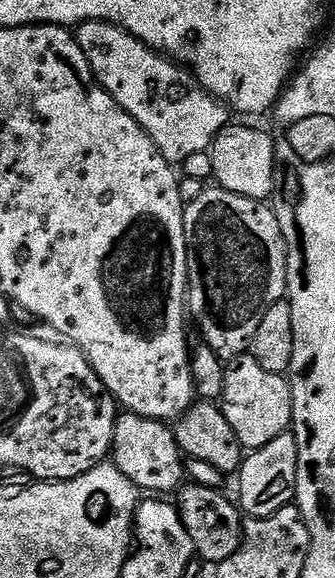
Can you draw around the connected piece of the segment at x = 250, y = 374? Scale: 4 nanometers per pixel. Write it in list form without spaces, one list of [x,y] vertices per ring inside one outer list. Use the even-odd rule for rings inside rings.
[[[250,352],[239,354],[226,366],[220,408],[228,424],[232,424],[236,440],[240,440],[243,451],[246,452],[264,448],[264,444],[276,440],[276,436],[287,433],[294,420],[289,381],[283,375],[268,372],[262,365],[256,364],[254,355]]]

